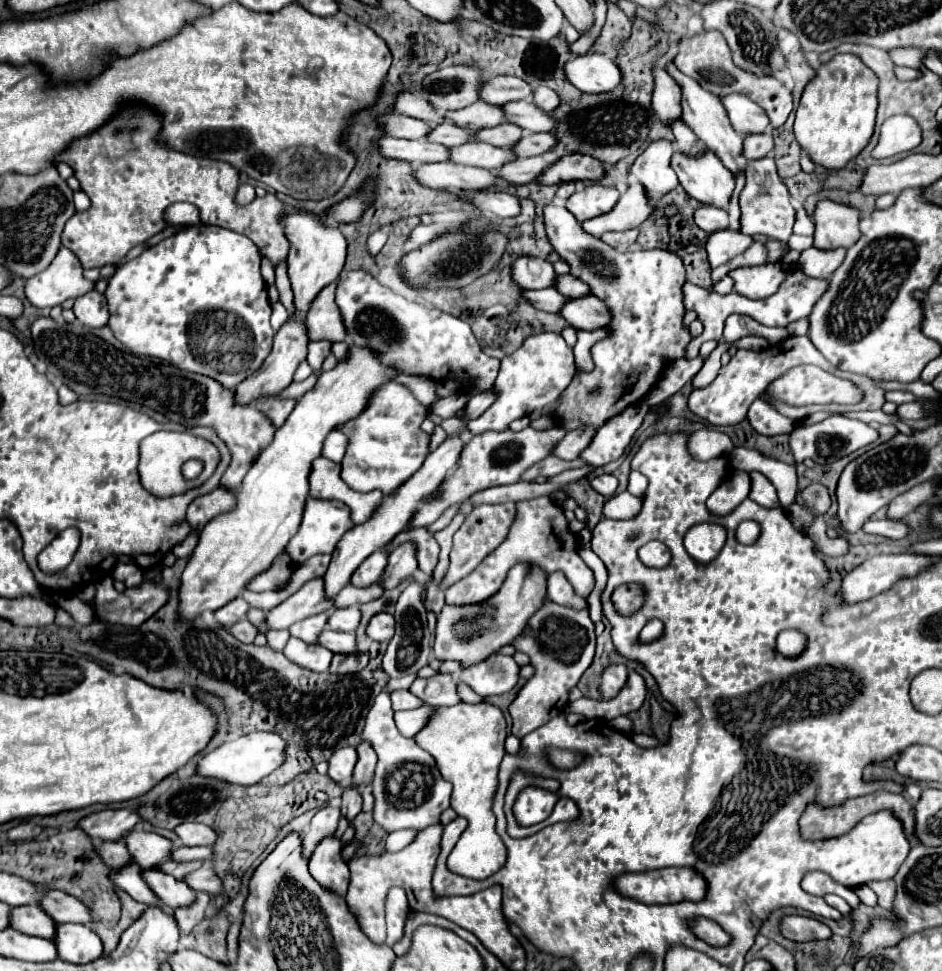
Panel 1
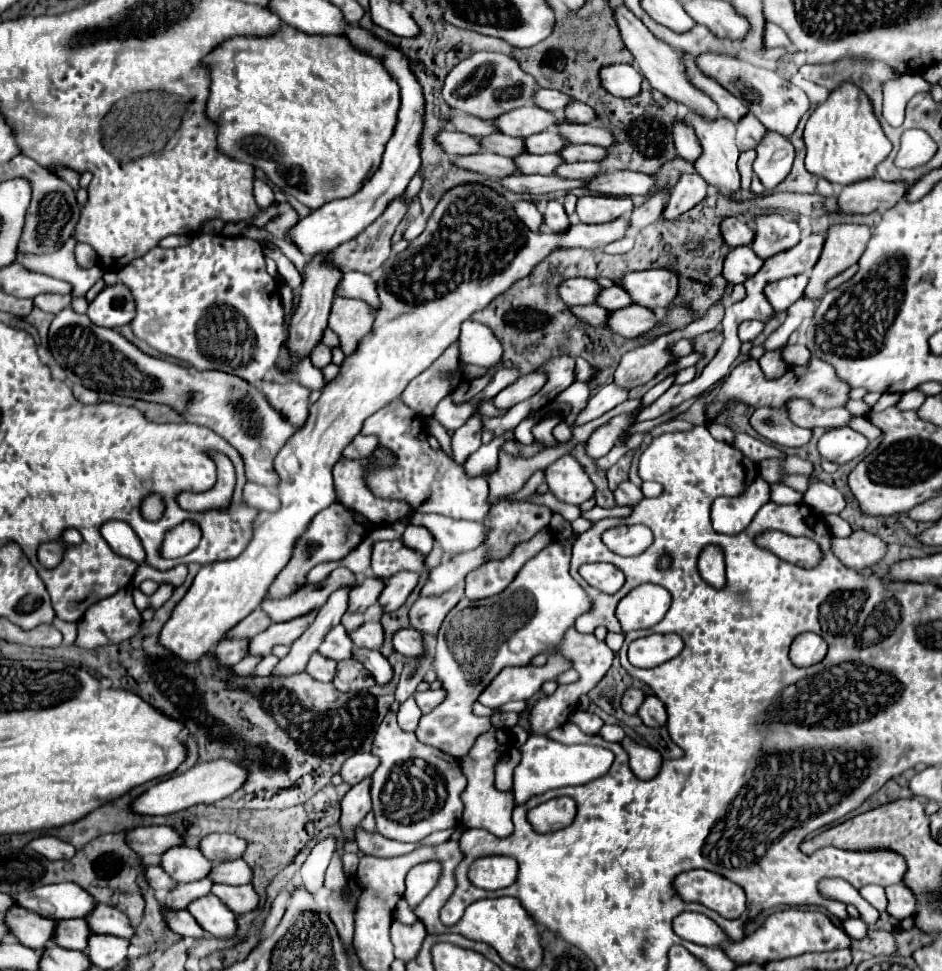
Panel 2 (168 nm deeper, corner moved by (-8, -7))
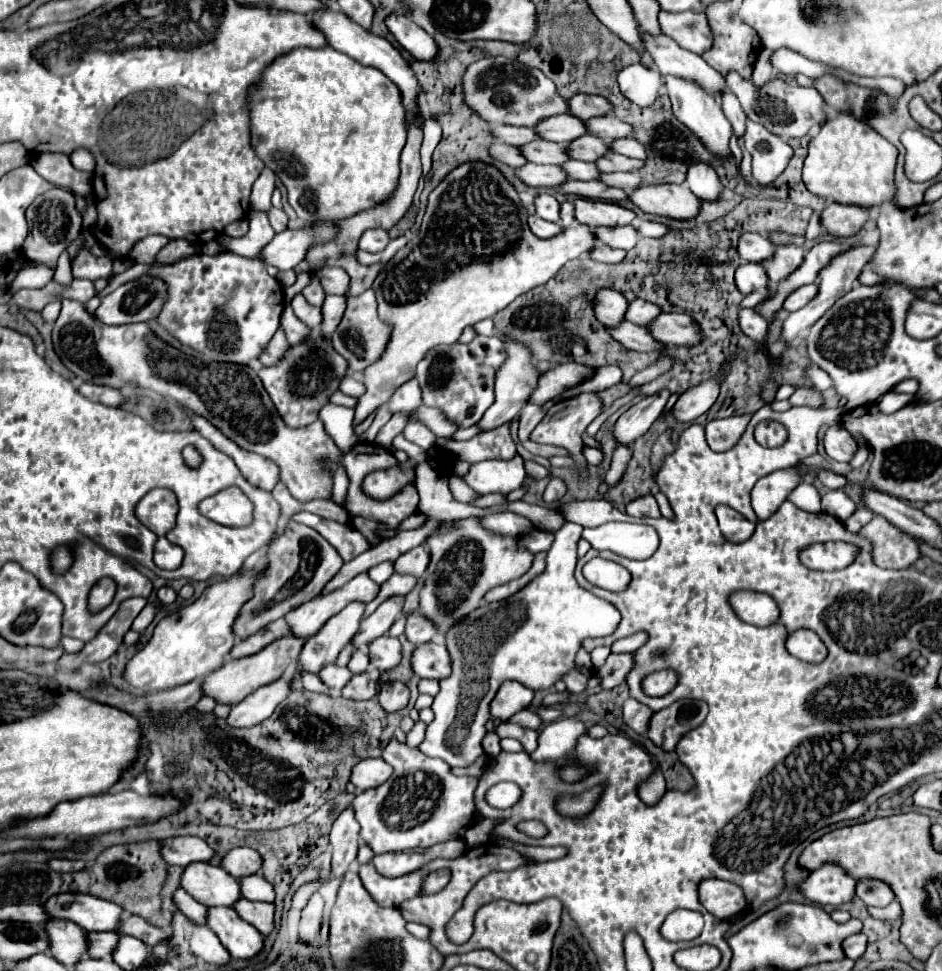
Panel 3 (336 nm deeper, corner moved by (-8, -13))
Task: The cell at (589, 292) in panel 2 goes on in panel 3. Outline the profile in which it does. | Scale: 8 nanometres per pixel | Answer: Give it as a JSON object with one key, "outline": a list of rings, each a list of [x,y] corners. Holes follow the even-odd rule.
{"outline":[[[601,290],[595,302],[597,320],[607,328],[613,328],[613,324],[621,324],[621,320],[625,320],[625,308],[629,308],[629,300],[621,292]]]}

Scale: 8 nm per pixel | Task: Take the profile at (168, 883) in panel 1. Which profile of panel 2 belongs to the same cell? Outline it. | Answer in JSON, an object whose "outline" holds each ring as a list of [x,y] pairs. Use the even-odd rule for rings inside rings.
{"outline":[[[207,894],[203,898],[193,900],[187,906],[189,914],[197,920],[197,924],[211,932],[217,938],[229,938],[235,932],[235,914],[229,912],[229,908],[213,894]]]}

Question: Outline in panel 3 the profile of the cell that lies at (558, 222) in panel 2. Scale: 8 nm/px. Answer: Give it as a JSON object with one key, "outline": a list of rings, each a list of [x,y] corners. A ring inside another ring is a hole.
{"outline":[[[551,194],[535,196],[535,214],[549,222],[559,222],[559,202]]]}

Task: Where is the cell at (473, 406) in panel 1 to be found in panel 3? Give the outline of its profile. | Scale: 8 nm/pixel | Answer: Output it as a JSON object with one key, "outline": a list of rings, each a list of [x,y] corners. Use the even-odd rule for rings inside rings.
{"outline":[[[559,364],[553,370],[541,374],[537,390],[531,394],[531,404],[545,404],[557,396],[561,396],[565,390],[577,386],[579,382],[585,382],[593,378],[595,368],[583,366],[583,364]]]}

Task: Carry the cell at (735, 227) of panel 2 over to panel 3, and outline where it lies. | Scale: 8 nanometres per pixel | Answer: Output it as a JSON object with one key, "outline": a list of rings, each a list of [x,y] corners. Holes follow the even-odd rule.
{"outline":[[[747,232],[739,238],[737,250],[739,250],[739,256],[743,262],[763,262],[773,256],[775,244],[767,236]]]}

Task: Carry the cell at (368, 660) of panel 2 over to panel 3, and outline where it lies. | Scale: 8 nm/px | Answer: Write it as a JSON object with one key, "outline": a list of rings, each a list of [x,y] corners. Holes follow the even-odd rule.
{"outline":[[[389,682],[381,686],[377,698],[385,712],[401,712],[409,704],[409,688],[403,682]]]}

